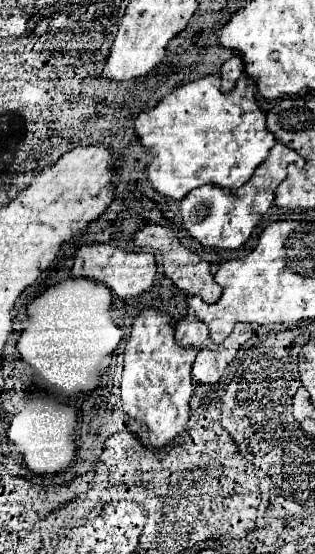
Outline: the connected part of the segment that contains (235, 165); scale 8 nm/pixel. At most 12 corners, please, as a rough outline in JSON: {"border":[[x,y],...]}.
{"border":[[243,74],[206,75],[136,117],[144,173],[182,201],[238,189],[276,139]]}

